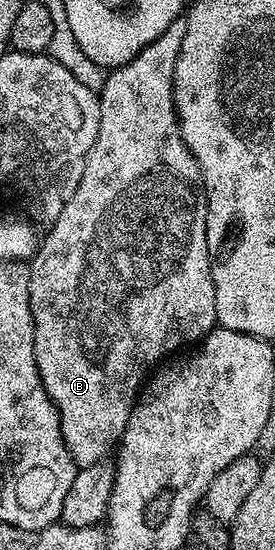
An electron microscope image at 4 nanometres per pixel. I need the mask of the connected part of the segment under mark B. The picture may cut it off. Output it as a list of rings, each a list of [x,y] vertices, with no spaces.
[[[179,19],[172,23],[172,27],[168,27],[168,31],[164,31],[164,35],[160,35],[160,39],[156,39],[152,43],[148,43],[148,47],[144,47],[144,51],[140,51],[140,55],[136,55],[128,63],[111,68],[106,74],[106,82],[103,83],[100,96],[98,98],[98,106],[100,107],[100,131],[96,135],[96,143],[92,143],[92,151],[88,151],[86,162],[84,163],[84,171],[80,175],[80,183],[76,187],[76,191],[72,195],[72,199],[68,199],[68,203],[64,203],[64,211],[60,211],[60,215],[49,226],[50,229],[46,233],[46,238],[41,238],[40,244],[35,248],[34,256],[29,258],[28,268],[30,271],[30,282],[28,283],[28,295],[30,296],[30,306],[32,307],[32,323],[34,324],[34,354],[36,355],[36,367],[38,374],[42,377],[44,383],[44,391],[48,391],[48,395],[52,399],[52,403],[56,407],[56,411],[60,417],[60,431],[64,443],[70,452],[70,458],[74,461],[78,469],[88,467],[97,461],[105,461],[115,452],[116,446],[122,440],[124,435],[124,427],[128,423],[130,413],[134,410],[136,402],[140,397],[140,390],[143,388],[144,382],[148,377],[148,370],[151,367],[157,366],[165,353],[177,354],[178,348],[181,345],[193,346],[195,343],[201,342],[202,338],[207,333],[211,332],[216,325],[216,287],[212,283],[212,250],[208,239],[206,238],[206,194],[202,188],[202,172],[196,163],[196,159],[192,155],[192,151],[188,151],[188,147],[182,142],[182,133],[178,130],[178,114],[174,111],[174,68],[176,67],[176,59],[180,55],[180,43],[184,43],[184,31],[186,30],[185,20]]]

